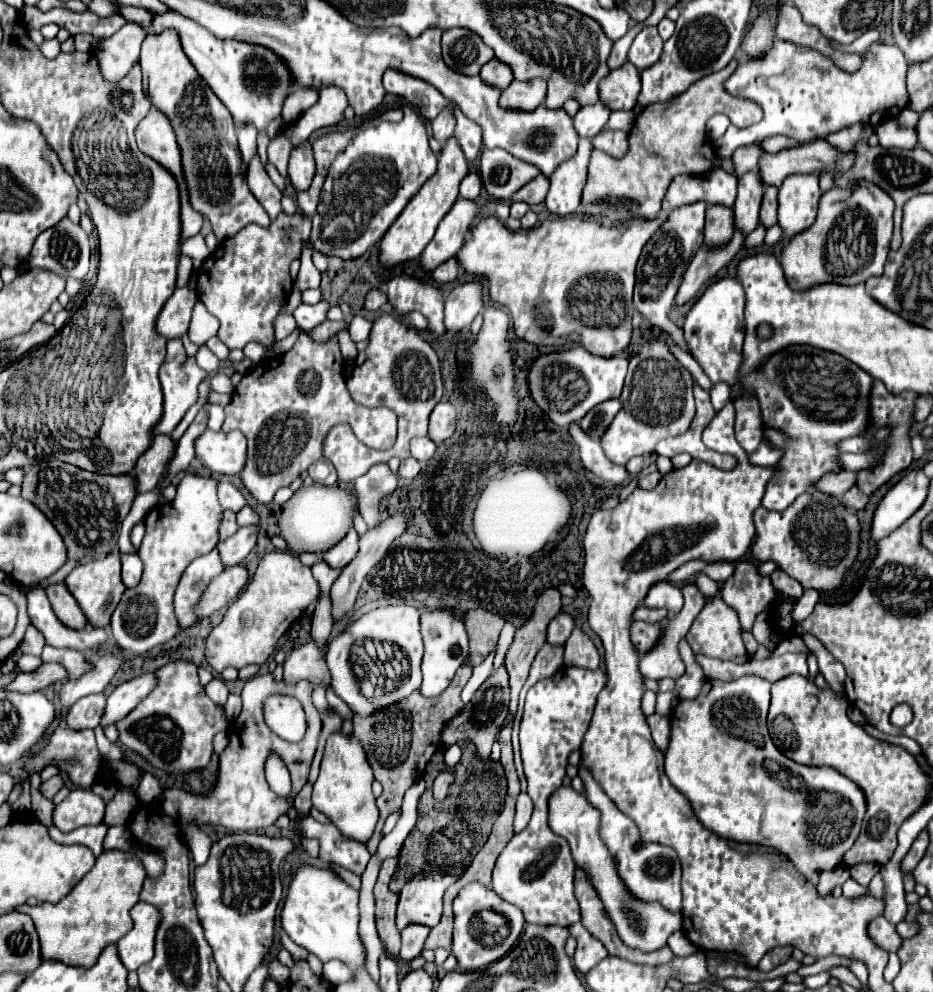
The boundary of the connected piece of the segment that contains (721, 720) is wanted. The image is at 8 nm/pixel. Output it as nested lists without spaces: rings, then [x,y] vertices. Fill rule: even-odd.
[[[746,675],[734,683],[706,681],[698,699],[680,701],[670,717],[672,733],[668,751],[664,753],[664,771],[672,785],[690,799],[692,809],[704,827],[732,841],[776,847],[816,885],[818,875],[842,865],[844,853],[854,845],[866,813],[864,791],[836,769],[804,767],[782,755],[766,729],[768,705],[770,683],[760,677]],[[776,769],[804,777],[804,793],[784,789],[784,785],[776,781]],[[820,791],[844,797],[856,813],[856,827],[850,829],[848,841],[838,841],[838,845],[828,849],[808,841],[808,805],[812,805],[812,797]]]

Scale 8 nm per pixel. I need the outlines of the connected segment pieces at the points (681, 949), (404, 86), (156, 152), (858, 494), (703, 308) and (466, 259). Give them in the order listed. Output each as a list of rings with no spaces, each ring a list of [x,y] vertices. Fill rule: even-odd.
[[[682,931],[674,932],[667,941],[668,946],[672,949],[673,953],[680,957],[689,956],[695,951],[697,951],[697,947],[695,947],[689,939],[683,934]]]
[[[388,69],[382,81],[388,93],[404,97],[426,119],[434,119],[450,103],[436,87],[420,81],[418,77],[408,77],[398,69]]]
[[[150,109],[148,115],[136,127],[136,143],[140,151],[160,165],[164,165],[182,185],[184,183],[184,169],[180,165],[180,145],[176,141],[176,133],[172,123],[160,109]]]
[[[852,487],[842,495],[842,503],[848,505],[852,511],[858,511],[858,509],[864,509],[864,505],[868,503],[868,495],[862,493],[860,489]]]
[[[726,277],[714,281],[692,305],[684,319],[684,337],[690,347],[690,353],[700,363],[712,383],[726,381],[734,385],[738,377],[744,341],[744,301],[746,297],[742,285],[736,279]]]
[[[496,217],[482,219],[472,229],[472,239],[456,253],[464,271],[488,279],[492,301],[504,305],[516,329],[516,335],[534,345],[560,347],[566,343],[582,343],[590,353],[610,357],[628,347],[632,335],[632,289],[636,263],[642,247],[666,219],[628,219],[614,227],[602,227],[594,219],[554,217],[542,221],[530,231],[512,233]]]

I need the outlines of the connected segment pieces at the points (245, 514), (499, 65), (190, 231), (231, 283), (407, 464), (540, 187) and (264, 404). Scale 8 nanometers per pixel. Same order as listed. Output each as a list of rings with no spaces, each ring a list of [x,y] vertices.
[[[242,507],[238,513],[236,513],[236,517],[238,517],[238,525],[252,525],[252,523],[256,523],[258,521],[258,515],[252,511],[252,507]]]
[[[496,57],[490,59],[490,61],[482,67],[480,77],[482,77],[486,83],[496,85],[498,89],[504,89],[504,87],[506,87],[508,83],[512,83],[512,79],[514,79],[510,65],[504,65],[502,61],[496,61]]]
[[[186,193],[186,199],[182,199],[182,239],[186,237],[192,237],[200,231],[202,227],[202,221],[204,221],[204,215],[202,213],[196,213],[196,209],[192,209],[190,201],[188,201],[188,193]]]
[[[300,211],[294,217],[280,213],[278,219],[272,221],[268,229],[256,223],[246,225],[234,237],[224,239],[218,245],[218,249],[204,261],[204,265],[200,267],[202,273],[198,271],[198,287],[196,287],[198,299],[220,321],[218,337],[220,341],[226,343],[228,349],[244,349],[244,345],[250,341],[258,341],[266,347],[274,343],[274,319],[292,291],[292,279],[288,267],[292,259],[300,257],[302,241],[308,241],[308,237],[310,237],[310,219],[306,219]]]
[[[404,459],[402,463],[400,463],[400,469],[398,469],[398,477],[402,477],[402,479],[414,479],[418,473],[420,473],[420,463],[416,461],[416,459]]]
[[[540,173],[528,185],[524,185],[518,193],[514,193],[512,201],[526,201],[530,205],[538,205],[544,201],[546,193],[548,193],[548,177]]]
[[[300,335],[286,355],[276,359],[264,359],[262,363],[252,367],[252,371],[248,371],[238,383],[232,401],[224,407],[226,419],[222,431],[238,429],[248,439],[248,457],[240,473],[240,479],[258,503],[270,503],[276,489],[290,485],[316,459],[322,459],[322,441],[328,435],[328,429],[332,429],[332,425],[348,423],[354,429],[356,437],[372,449],[390,449],[394,445],[398,421],[396,413],[392,413],[392,409],[386,407],[368,409],[352,401],[344,381],[342,365],[344,363],[336,339],[330,339],[328,343],[314,343],[308,335]]]

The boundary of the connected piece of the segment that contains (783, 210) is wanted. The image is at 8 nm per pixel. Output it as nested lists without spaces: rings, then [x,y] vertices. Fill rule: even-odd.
[[[790,175],[780,185],[778,193],[778,225],[786,237],[792,237],[808,229],[818,211],[818,199],[822,191],[818,187],[818,175]]]

